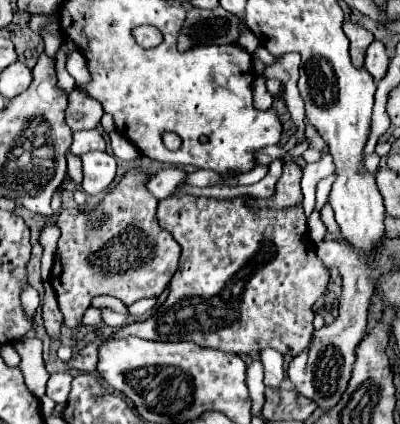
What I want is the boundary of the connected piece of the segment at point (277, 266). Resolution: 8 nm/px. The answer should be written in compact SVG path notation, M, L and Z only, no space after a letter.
M170 196L160 200L156 212L158 224L168 230L182 246L180 266L170 282L170 294L166 302L142 322L124 324L108 338L98 338L84 346L68 364L82 372L96 372L98 348L108 340L122 340L128 336L144 340L180 342L190 340L198 346L218 348L236 354L260 352L264 348L276 348L282 354L298 356L312 340L312 304L324 296L330 282L330 270L316 256L316 246L308 238L304 208L248 208L246 196L216 200L194 196Z

